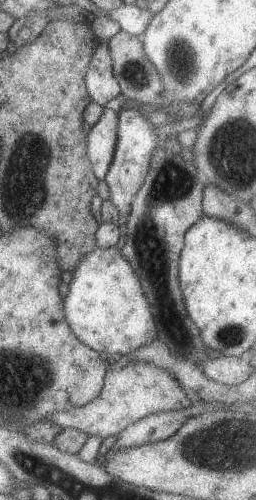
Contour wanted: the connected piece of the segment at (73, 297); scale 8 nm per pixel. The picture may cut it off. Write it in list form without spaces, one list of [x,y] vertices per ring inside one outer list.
[[[96,247],[81,257],[72,271],[62,308],[69,331],[85,347],[101,356],[122,356],[157,338],[140,283],[117,248]]]

